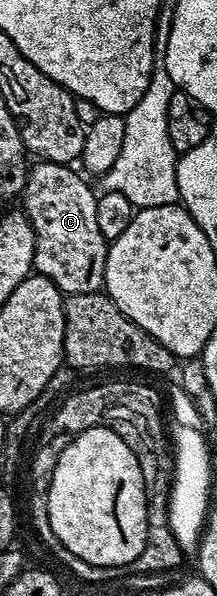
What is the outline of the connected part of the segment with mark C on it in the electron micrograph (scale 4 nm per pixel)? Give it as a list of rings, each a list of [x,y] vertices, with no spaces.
[[[42,160],[35,163],[26,173],[26,185],[22,188],[21,207],[34,231],[33,271],[48,278],[63,294],[70,296],[88,296],[103,291],[106,282],[106,250],[108,241],[100,234],[96,223],[98,196],[86,185],[85,175],[77,176],[70,164],[54,164]]]

